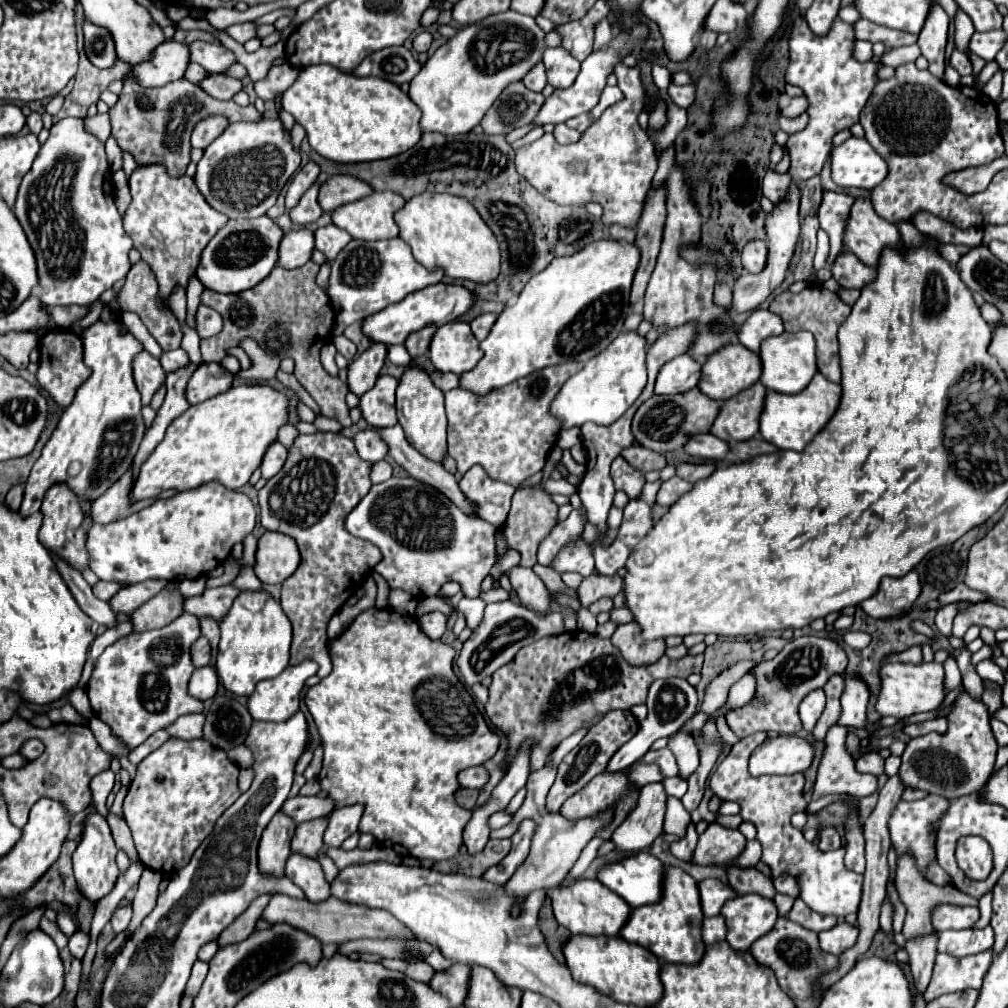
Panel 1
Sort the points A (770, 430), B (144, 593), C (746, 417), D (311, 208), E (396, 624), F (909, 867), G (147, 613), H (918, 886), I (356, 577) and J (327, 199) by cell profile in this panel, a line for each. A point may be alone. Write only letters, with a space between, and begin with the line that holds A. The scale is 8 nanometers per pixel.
A
B
C
D
E
F H
G
I
J

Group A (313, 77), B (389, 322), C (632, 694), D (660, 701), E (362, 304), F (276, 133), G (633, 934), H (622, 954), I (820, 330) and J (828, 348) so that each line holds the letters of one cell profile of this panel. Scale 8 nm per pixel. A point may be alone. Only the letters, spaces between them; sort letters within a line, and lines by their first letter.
A
B
C
D
E
F
G
H
I J

